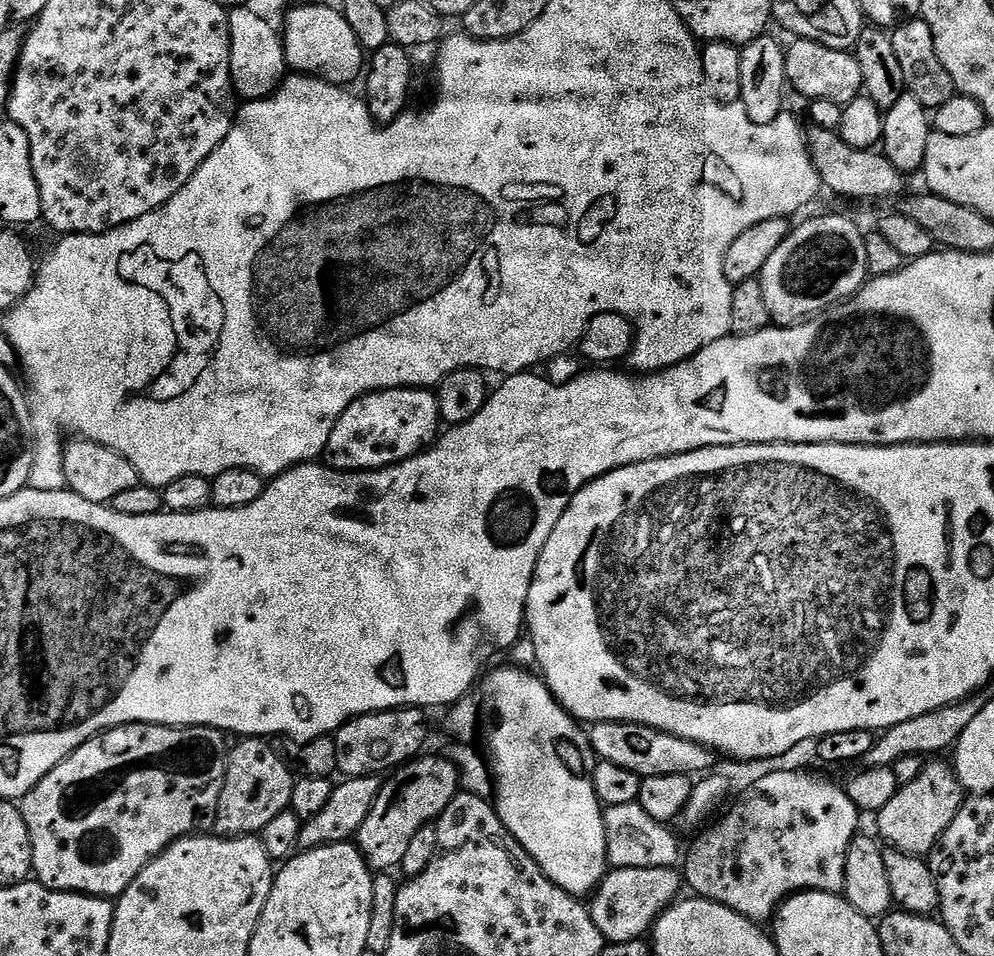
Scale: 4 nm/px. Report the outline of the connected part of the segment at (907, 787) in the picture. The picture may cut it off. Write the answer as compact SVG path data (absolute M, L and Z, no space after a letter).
M936 758L925 763L924 768L914 781L902 784L900 789L882 806L882 810L875 817L879 839L888 848L897 848L910 856L927 857L935 848L938 838L954 822L954 814L964 805L966 793L958 782L951 763Z

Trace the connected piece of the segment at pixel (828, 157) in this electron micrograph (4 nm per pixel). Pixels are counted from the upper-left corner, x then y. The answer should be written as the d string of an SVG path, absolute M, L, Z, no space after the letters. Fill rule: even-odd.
M815 126L809 127L806 135L808 153L812 155L814 170L818 170L820 183L834 195L845 196L848 200L895 201L905 191L905 173L895 168L879 151L854 150L854 146L846 146L846 142L842 142L839 132L822 130Z

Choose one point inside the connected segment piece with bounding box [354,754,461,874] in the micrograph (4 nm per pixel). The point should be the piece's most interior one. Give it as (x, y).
(417, 793)

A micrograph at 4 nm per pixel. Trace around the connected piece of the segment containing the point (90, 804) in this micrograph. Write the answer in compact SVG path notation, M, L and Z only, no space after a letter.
M123 724L74 750L19 801L30 830L35 879L55 892L118 898L156 856L176 840L215 829L218 798L228 769L223 732L217 728L171 728L165 724Z

